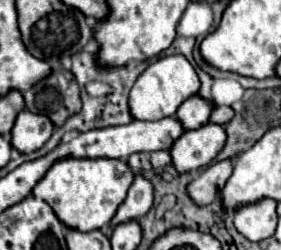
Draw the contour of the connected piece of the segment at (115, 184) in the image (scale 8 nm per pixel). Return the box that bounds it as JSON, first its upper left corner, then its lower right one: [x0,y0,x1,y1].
[32,158,134,232]

